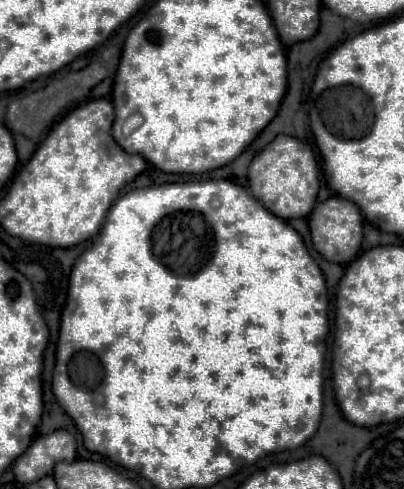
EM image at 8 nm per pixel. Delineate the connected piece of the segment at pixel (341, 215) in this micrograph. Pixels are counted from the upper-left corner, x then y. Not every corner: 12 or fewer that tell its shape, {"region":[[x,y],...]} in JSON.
{"region":[[332,196],[308,218],[314,248],[326,260],[356,258],[364,218]]}

